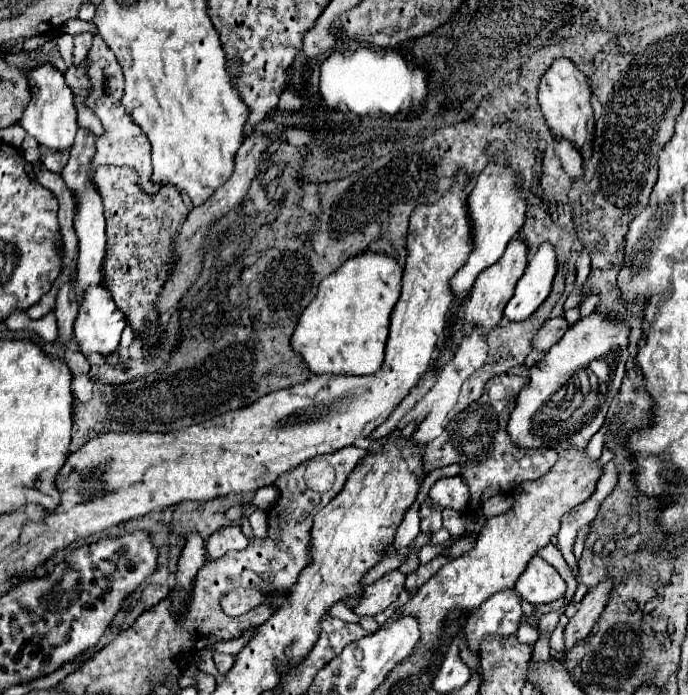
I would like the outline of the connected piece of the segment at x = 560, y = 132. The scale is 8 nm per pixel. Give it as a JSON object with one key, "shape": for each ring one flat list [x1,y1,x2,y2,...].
{"shape":[[557,59,543,75,539,87,539,105,555,137,567,139,577,151,581,151,587,141,593,141,595,119,591,109,591,87,587,77,581,71,577,71,577,67,569,59]]}

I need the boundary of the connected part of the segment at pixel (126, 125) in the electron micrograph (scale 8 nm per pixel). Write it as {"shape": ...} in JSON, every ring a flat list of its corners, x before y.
{"shape":[[93,35,93,43,91,49,87,53,87,65,85,65,85,75,91,83,89,93,85,97,85,105,89,109,93,109,93,113,101,119,103,125,103,135,97,137,97,151,91,163,91,181,93,181,93,173,99,165,115,165,115,167,129,167,137,173,139,177,139,187,143,193,147,195,155,195,159,193,159,189,163,185,151,181,151,157,149,157,149,139,147,135,141,131,141,127,131,119,131,115,123,109,121,105,121,97,123,97,123,71,115,59,115,55,111,53,111,49,103,43,103,39,99,39,99,35]]}

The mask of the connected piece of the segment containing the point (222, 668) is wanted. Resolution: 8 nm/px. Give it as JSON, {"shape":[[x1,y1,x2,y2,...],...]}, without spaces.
{"shape":[[213,653,213,661,215,661,215,667,219,669,219,673,225,675,233,667,235,657,233,655,223,655,223,653]]}

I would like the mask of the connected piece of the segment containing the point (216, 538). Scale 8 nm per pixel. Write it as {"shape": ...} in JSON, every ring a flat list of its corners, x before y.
{"shape":[[229,525,229,527,223,527,219,531,215,531,207,543,205,543,205,551,207,551,207,561,215,561,215,559,221,559,227,551,231,549,243,549,247,547,247,537,243,535,241,527,239,525]]}

